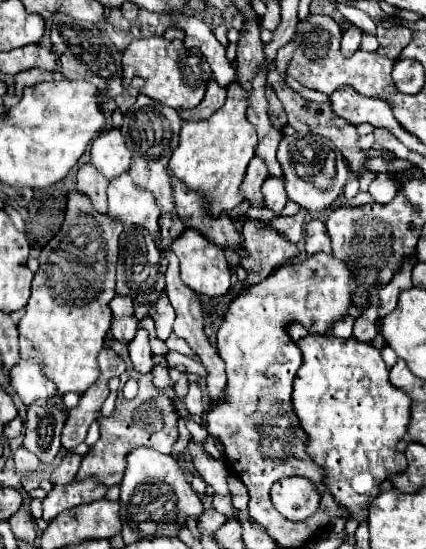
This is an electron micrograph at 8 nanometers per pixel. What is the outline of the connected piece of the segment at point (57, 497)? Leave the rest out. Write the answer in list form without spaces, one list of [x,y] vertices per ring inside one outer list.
[[[87,478],[83,482],[73,480],[65,486],[53,486],[53,490],[43,500],[43,520],[49,522],[53,516],[61,514],[63,510],[89,504],[95,500],[101,500],[107,492],[107,486],[97,482],[95,478]]]

